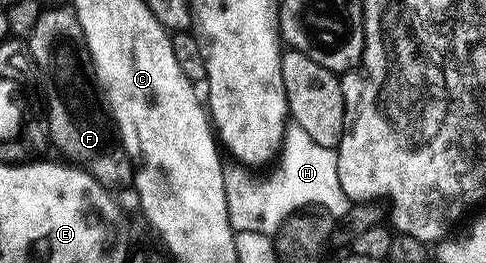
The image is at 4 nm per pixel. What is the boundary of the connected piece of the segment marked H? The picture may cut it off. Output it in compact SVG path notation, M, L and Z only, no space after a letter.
M297 125L287 126L280 144L280 158L278 168L271 170L269 176L271 183L264 187L250 187L242 183L242 187L230 187L230 194L226 196L228 217L230 225L235 232L255 231L273 236L274 232L290 218L291 215L315 208L321 209L325 214L335 217L345 217L352 200L346 196L340 185L338 160L335 152L324 145L316 145L308 133Z

